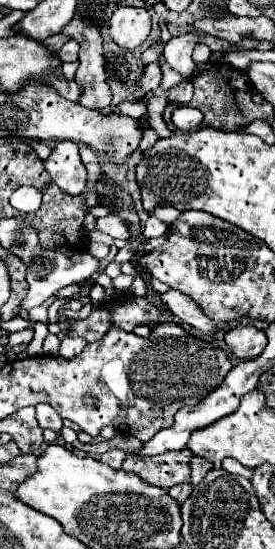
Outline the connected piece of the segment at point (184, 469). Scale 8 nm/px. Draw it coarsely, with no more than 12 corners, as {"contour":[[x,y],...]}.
{"contour":[[190,450],[126,456],[122,468],[164,490],[190,482]]}

